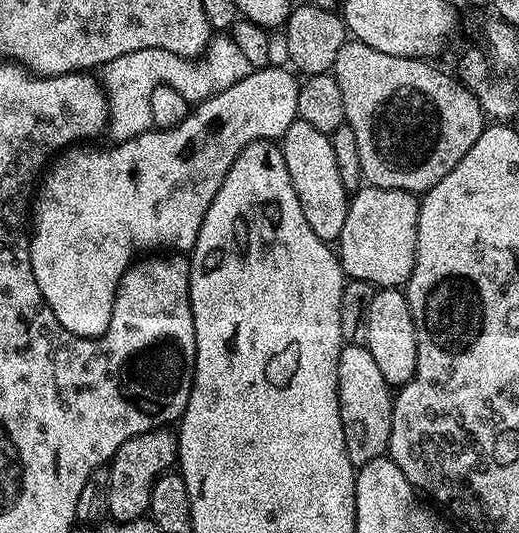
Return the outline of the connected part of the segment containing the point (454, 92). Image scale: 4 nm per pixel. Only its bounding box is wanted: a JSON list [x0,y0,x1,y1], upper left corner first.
[332,41,488,193]

